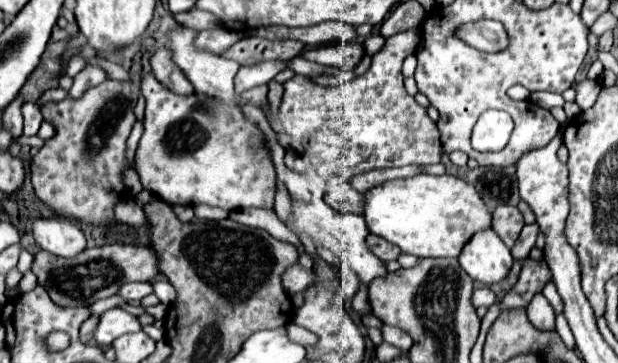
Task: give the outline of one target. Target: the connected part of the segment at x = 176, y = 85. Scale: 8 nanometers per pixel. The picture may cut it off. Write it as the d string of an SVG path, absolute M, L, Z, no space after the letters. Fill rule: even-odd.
M164 47L152 55L150 65L152 65L152 75L172 93L176 93L176 95L192 95L194 93L192 83L184 77L184 73L168 57L168 51Z

